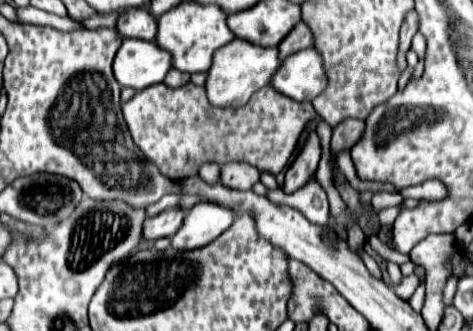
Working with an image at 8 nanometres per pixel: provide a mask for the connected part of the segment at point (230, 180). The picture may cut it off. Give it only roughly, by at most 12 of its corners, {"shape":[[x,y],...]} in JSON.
{"shape":[[223,163],[219,183],[247,191],[259,181],[253,165]]}

